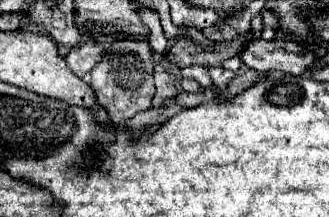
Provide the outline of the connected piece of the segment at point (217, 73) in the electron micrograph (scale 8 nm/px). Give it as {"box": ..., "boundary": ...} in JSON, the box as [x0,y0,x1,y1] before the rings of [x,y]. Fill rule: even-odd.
{"box":[208,66,234,90],"boundary":[[[208,66],[208,72],[210,72],[210,76],[212,76],[212,82],[214,82],[220,90],[224,90],[224,88],[228,86],[228,82],[234,78],[234,72],[224,70],[222,66]]]}

